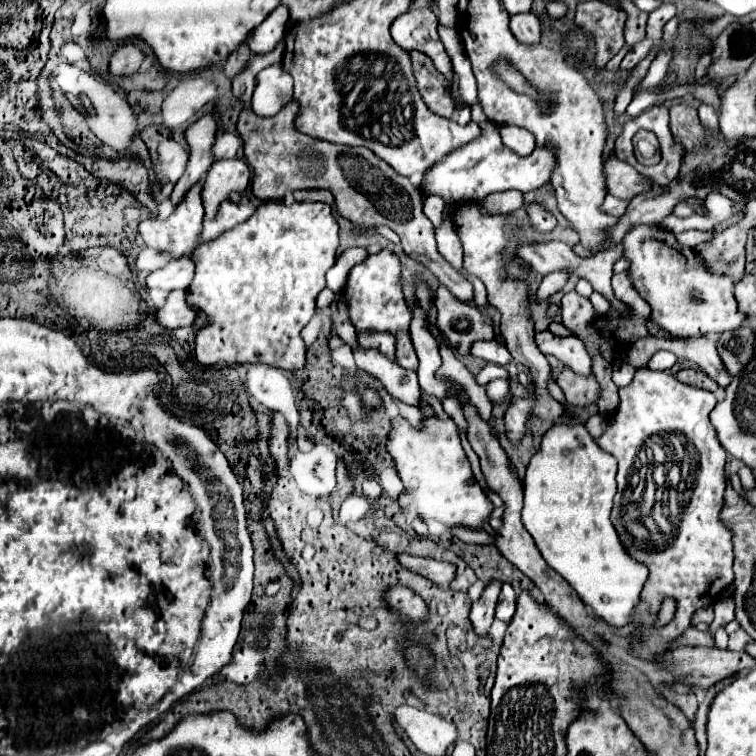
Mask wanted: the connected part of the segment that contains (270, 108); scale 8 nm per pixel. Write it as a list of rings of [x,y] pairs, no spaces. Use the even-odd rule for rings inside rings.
[[[269,65],[257,73],[257,85],[251,99],[251,109],[261,117],[273,117],[285,103],[293,101],[293,77],[285,73],[283,65]]]

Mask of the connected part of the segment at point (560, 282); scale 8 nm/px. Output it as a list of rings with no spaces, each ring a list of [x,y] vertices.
[[[565,269],[557,271],[557,273],[547,273],[543,275],[543,281],[535,293],[535,303],[545,303],[553,293],[561,291],[567,283],[567,279],[571,277],[571,273],[565,273]]]

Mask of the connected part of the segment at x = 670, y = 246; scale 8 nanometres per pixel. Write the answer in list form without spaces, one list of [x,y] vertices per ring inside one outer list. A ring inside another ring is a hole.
[[[639,225],[625,235],[623,245],[623,255],[631,261],[629,273],[633,287],[651,305],[651,321],[671,331],[675,337],[713,337],[729,329],[739,329],[745,321],[745,315],[737,311],[733,279],[705,271],[695,251],[681,247],[673,233],[659,225]]]

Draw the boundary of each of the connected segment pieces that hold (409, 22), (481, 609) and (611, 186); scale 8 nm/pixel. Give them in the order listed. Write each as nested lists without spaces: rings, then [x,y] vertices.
[[[411,9],[403,15],[399,15],[393,21],[393,37],[395,43],[401,45],[405,51],[421,51],[429,55],[435,63],[435,67],[449,79],[449,85],[453,81],[451,77],[451,59],[437,35],[437,15],[429,9]]]
[[[491,581],[481,599],[473,603],[471,607],[471,613],[469,613],[469,619],[471,619],[471,625],[473,625],[473,631],[479,635],[479,637],[489,637],[489,627],[493,623],[493,615],[495,615],[495,603],[497,603],[497,595],[501,591],[501,583],[499,581]]]
[[[607,159],[605,163],[607,171],[607,189],[611,195],[621,199],[633,199],[637,193],[645,193],[653,189],[653,181],[649,181],[645,175],[637,173],[631,165],[619,161],[619,159]]]

